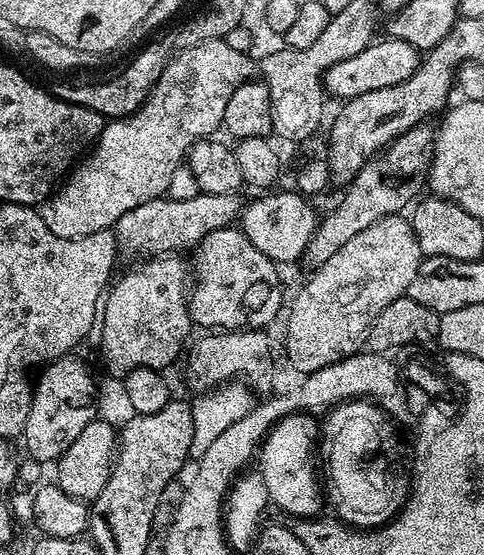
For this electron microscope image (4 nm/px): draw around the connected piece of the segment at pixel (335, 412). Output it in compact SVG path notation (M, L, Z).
M354 400L354 401L344 401L340 405L336 405L334 408L328 411L328 416L324 422L321 424L321 433L319 439L319 450L321 453L321 460L323 463L323 474L327 476L327 482L325 478L325 490L327 493L327 498L329 504L331 502L336 514L336 517L342 520L345 524L358 527L363 530L370 529L370 526L373 525L377 520L383 520L401 500L403 492L405 492L405 472L403 472L403 467L406 465L406 459L403 455L403 449L401 450L399 442L397 440L398 435L396 434L395 427L387 418L384 417L384 414L373 402L366 400Z

